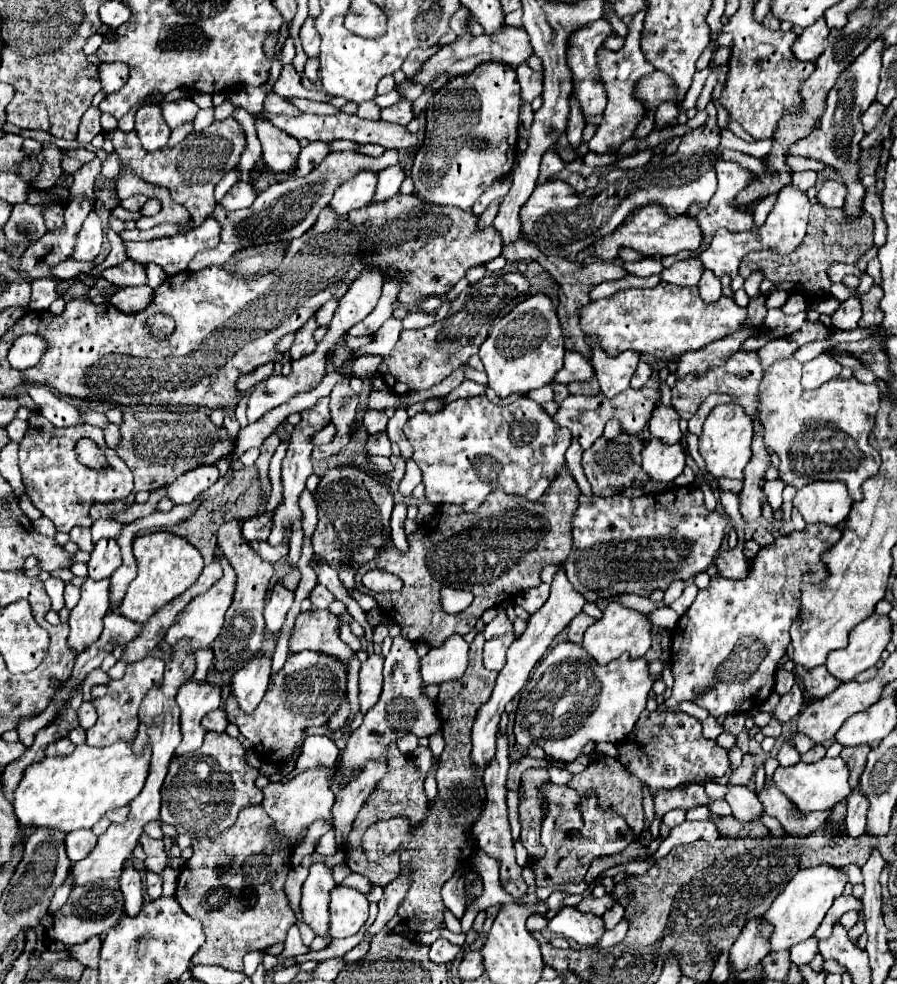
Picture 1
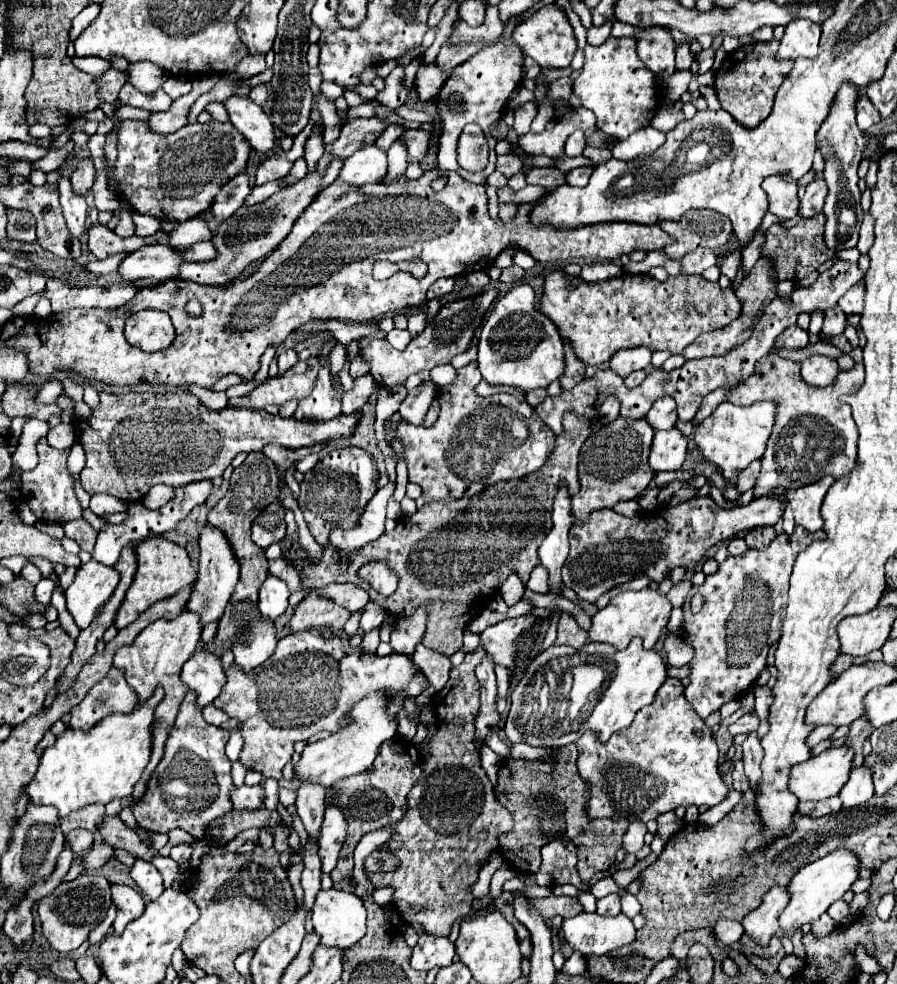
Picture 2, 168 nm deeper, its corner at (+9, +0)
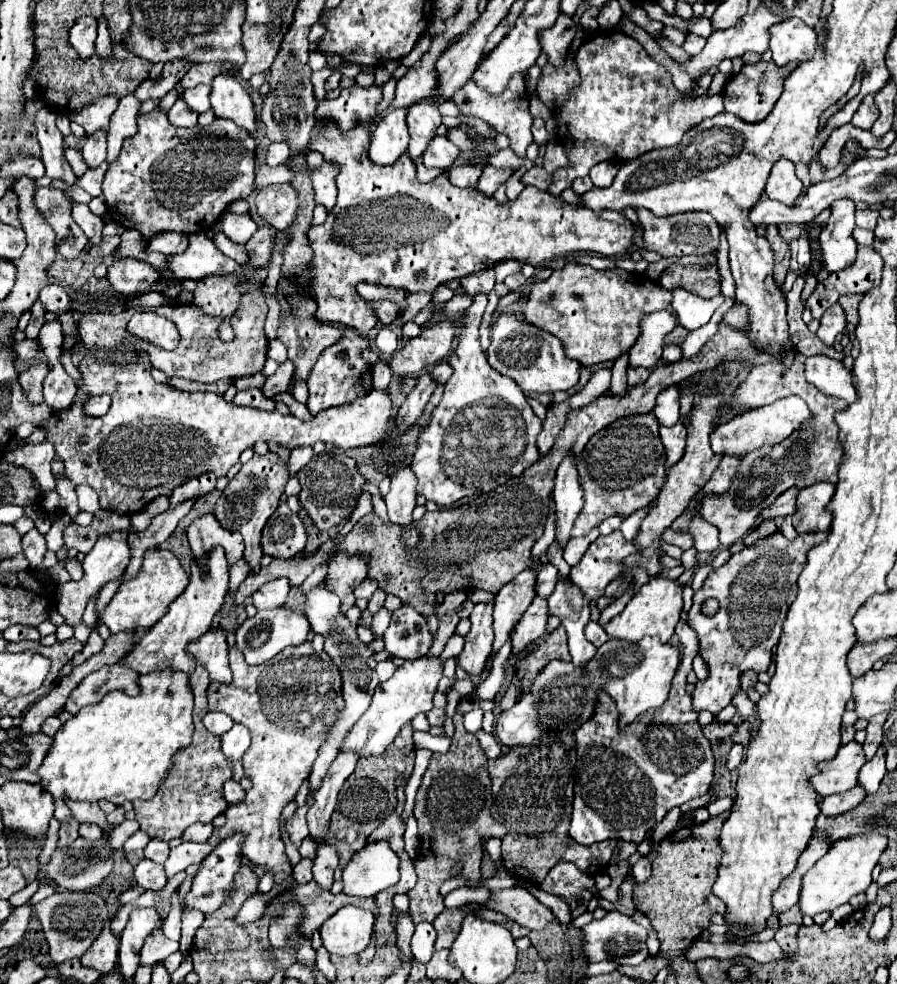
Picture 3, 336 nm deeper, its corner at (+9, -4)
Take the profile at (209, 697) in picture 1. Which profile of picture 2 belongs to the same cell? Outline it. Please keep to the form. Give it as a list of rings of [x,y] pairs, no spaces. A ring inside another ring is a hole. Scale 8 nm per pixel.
[[[198,650],[182,668],[180,680],[196,692],[196,706],[204,708],[216,700],[220,694],[226,674],[220,666],[220,660],[206,650]]]

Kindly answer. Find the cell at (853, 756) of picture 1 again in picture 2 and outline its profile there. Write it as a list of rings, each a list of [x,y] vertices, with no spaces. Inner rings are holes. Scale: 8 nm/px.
[[[858,718],[856,722],[850,724],[848,730],[848,738],[846,738],[846,746],[850,746],[854,750],[854,760],[852,760],[852,768],[862,766],[864,762],[864,754],[862,754],[862,742],[872,734],[872,728],[868,726],[868,722],[864,722],[862,718]]]

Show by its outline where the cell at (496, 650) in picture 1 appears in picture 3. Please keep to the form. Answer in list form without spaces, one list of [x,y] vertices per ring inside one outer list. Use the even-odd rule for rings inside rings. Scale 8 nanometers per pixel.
[[[536,596],[534,602],[530,604],[530,608],[520,618],[516,630],[514,630],[514,636],[512,636],[514,656],[518,656],[528,644],[536,642],[546,632],[548,616],[550,614],[548,614],[548,606],[546,606],[546,598]]]

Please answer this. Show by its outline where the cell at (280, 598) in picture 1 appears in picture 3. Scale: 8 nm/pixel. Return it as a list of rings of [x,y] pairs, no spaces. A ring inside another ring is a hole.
[[[278,578],[272,582],[266,582],[262,588],[258,588],[252,594],[252,602],[258,610],[266,610],[266,608],[280,608],[286,602],[288,596],[288,580],[286,578]]]

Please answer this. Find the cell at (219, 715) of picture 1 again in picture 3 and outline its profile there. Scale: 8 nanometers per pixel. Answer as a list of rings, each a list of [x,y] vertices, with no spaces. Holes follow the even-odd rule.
[[[208,712],[208,714],[204,716],[202,724],[206,726],[208,732],[218,734],[218,736],[224,734],[224,732],[228,732],[228,730],[234,726],[232,718],[230,718],[228,714],[224,714],[224,712]]]

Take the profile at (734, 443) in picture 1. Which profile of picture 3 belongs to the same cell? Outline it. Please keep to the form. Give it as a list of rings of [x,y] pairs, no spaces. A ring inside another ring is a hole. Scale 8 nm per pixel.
[[[788,396],[788,398],[782,398],[782,400],[776,400],[768,406],[762,406],[762,408],[756,408],[756,410],[750,410],[738,418],[732,418],[728,422],[722,422],[710,436],[710,444],[712,444],[712,450],[716,454],[736,454],[736,456],[744,456],[748,454],[750,450],[756,450],[756,448],[762,448],[766,444],[778,444],[786,438],[792,436],[792,432],[800,430],[802,424],[806,420],[812,418],[812,412],[808,410],[808,404],[798,398],[798,396]]]

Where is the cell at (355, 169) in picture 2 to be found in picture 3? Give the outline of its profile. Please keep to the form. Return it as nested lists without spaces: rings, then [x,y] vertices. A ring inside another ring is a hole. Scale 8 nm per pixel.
[[[396,108],[388,112],[372,132],[370,142],[370,158],[372,162],[386,166],[394,164],[396,158],[406,152],[408,146],[408,124],[406,124],[408,108]]]

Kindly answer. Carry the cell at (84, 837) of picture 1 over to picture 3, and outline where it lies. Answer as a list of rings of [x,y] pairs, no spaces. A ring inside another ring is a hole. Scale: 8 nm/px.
[[[84,822],[84,824],[80,824],[80,836],[86,838],[86,840],[90,840],[90,842],[98,842],[102,838],[102,830],[96,824]]]

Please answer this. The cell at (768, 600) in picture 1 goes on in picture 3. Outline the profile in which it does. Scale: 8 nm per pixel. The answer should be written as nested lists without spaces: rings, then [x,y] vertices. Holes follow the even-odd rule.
[[[780,532],[756,540],[752,546],[746,546],[742,552],[734,554],[724,566],[716,568],[710,572],[708,580],[704,586],[694,594],[694,604],[688,612],[688,624],[696,630],[698,640],[700,640],[700,656],[708,664],[710,676],[702,682],[696,682],[696,688],[692,692],[694,698],[694,708],[700,710],[710,710],[712,714],[718,714],[722,708],[726,708],[732,700],[732,696],[740,690],[740,674],[744,670],[754,670],[754,672],[766,672],[770,662],[772,662],[772,646],[778,644],[778,638],[782,634],[782,624],[786,620],[786,612],[790,604],[796,598],[798,592],[798,576],[802,568],[808,562],[808,550],[822,540],[828,538],[830,532],[814,532],[814,534],[798,534],[796,540],[784,538]],[[708,598],[716,598],[720,602],[720,608],[714,616],[702,614],[702,604]]]

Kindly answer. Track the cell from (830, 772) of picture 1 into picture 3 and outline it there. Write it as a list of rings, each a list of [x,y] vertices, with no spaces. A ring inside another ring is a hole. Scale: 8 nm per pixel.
[[[852,740],[846,746],[840,746],[832,760],[820,764],[820,774],[812,776],[812,786],[820,796],[848,792],[858,784],[858,772],[864,762],[866,756],[862,744]]]

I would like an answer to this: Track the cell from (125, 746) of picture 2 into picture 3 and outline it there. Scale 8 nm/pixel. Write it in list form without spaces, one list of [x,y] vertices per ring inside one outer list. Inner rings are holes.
[[[156,670],[150,674],[138,676],[136,684],[140,686],[138,696],[128,696],[122,690],[110,692],[96,706],[86,706],[76,716],[72,716],[64,728],[54,736],[52,750],[40,766],[42,788],[48,790],[54,798],[74,798],[98,802],[102,798],[114,802],[116,806],[132,800],[150,800],[160,790],[170,768],[174,766],[174,754],[188,748],[192,742],[192,708],[194,696],[190,688],[190,674],[182,670]]]

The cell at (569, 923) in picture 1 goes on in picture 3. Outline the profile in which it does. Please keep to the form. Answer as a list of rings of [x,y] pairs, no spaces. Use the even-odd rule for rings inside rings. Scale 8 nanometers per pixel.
[[[608,912],[602,920],[592,920],[584,930],[584,954],[588,956],[590,962],[604,962],[612,960],[618,964],[628,964],[628,966],[638,966],[648,958],[648,930],[636,924],[630,916],[624,916],[620,912]]]

